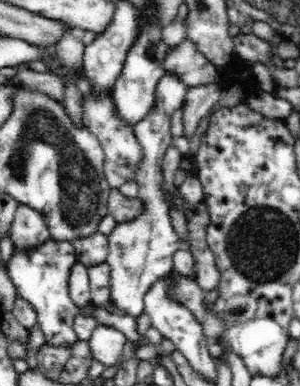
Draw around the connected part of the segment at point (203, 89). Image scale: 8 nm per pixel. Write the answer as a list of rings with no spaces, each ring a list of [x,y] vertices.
[[[217,81],[208,85],[191,87],[186,94],[183,106],[184,135],[182,137],[191,139],[200,119],[214,107],[222,91]]]

